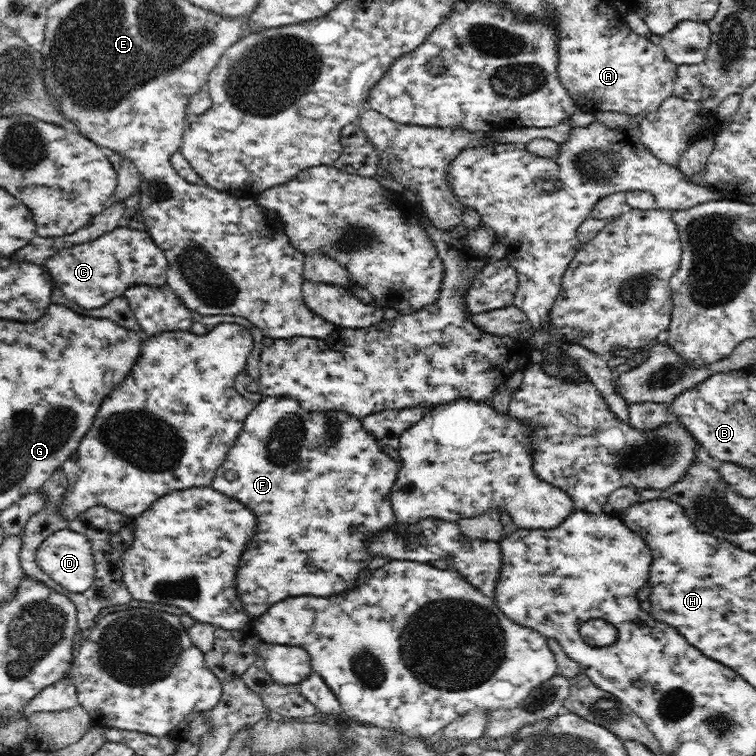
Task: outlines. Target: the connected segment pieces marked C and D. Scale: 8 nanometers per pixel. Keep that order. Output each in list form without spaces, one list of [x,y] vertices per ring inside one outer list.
[[[117,227],[115,230],[84,244],[66,247],[55,252],[44,266],[49,270],[64,296],[78,306],[90,310],[123,296],[134,286],[164,286],[167,284],[168,261],[148,232]]]
[[[64,529],[54,532],[37,548],[36,562],[54,581],[71,592],[86,592],[92,586],[95,576],[95,560],[92,545],[86,535]]]

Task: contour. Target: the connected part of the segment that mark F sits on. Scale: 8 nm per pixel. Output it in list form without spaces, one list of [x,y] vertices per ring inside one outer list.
[[[270,396],[263,398],[252,412],[244,419],[243,427],[232,448],[228,451],[224,462],[217,468],[211,487],[226,496],[239,500],[244,506],[252,511],[256,519],[256,528],[247,547],[241,552],[236,569],[236,591],[238,599],[244,605],[244,611],[250,619],[258,619],[263,616],[268,608],[276,602],[282,602],[290,596],[302,596],[302,594],[314,594],[316,597],[332,596],[342,590],[342,594],[350,592],[352,586],[358,580],[358,574],[368,566],[372,555],[367,549],[367,538],[375,535],[378,531],[394,524],[395,514],[390,502],[392,485],[400,470],[400,461],[394,453],[386,450],[382,444],[366,432],[363,427],[363,419],[348,414],[345,410],[326,410],[326,412],[310,412],[300,408],[297,400],[289,396]]]

